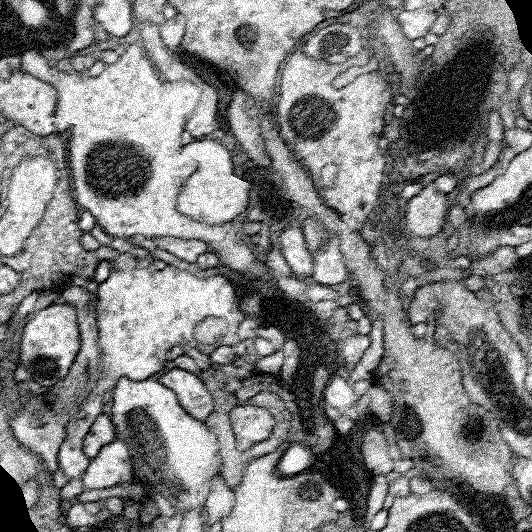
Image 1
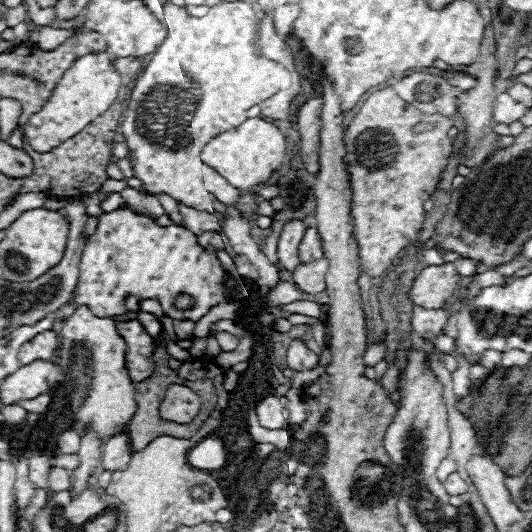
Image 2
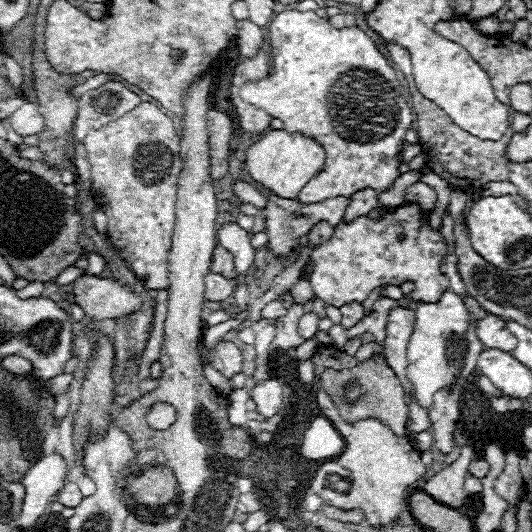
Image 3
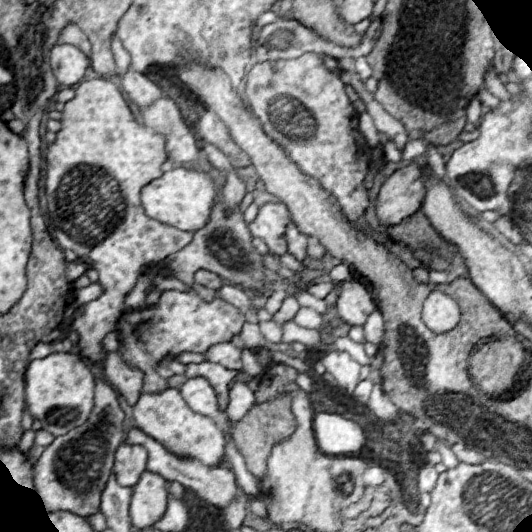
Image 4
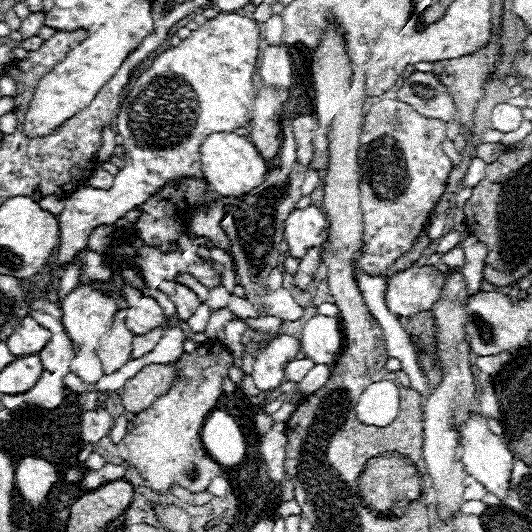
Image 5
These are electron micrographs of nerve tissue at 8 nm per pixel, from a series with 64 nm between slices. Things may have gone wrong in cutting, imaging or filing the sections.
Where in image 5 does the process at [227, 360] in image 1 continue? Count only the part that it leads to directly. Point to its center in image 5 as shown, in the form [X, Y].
[187, 302]

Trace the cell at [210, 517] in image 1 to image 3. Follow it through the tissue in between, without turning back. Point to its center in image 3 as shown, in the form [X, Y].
[422, 441]

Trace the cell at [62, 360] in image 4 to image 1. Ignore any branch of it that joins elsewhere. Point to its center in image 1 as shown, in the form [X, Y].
[51, 342]

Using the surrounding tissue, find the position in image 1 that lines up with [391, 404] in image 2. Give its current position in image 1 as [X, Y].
[456, 348]

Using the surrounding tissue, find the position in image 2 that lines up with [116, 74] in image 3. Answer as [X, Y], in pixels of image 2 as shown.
[412, 63]

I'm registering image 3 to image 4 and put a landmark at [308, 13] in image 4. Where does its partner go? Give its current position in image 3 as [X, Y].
[72, 97]

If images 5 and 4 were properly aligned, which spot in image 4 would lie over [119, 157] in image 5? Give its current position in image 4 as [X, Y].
[85, 266]

